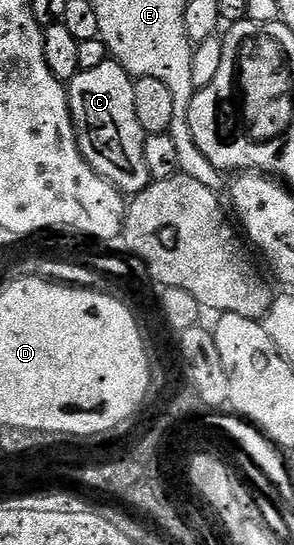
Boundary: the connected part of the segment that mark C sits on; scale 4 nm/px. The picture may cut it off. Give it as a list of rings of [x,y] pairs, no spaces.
[[[115,60],[98,64],[98,68],[81,70],[66,86],[82,156],[125,196],[140,194],[153,181],[142,152],[146,135],[142,124],[138,124],[138,112],[134,112],[135,87],[133,75]]]

